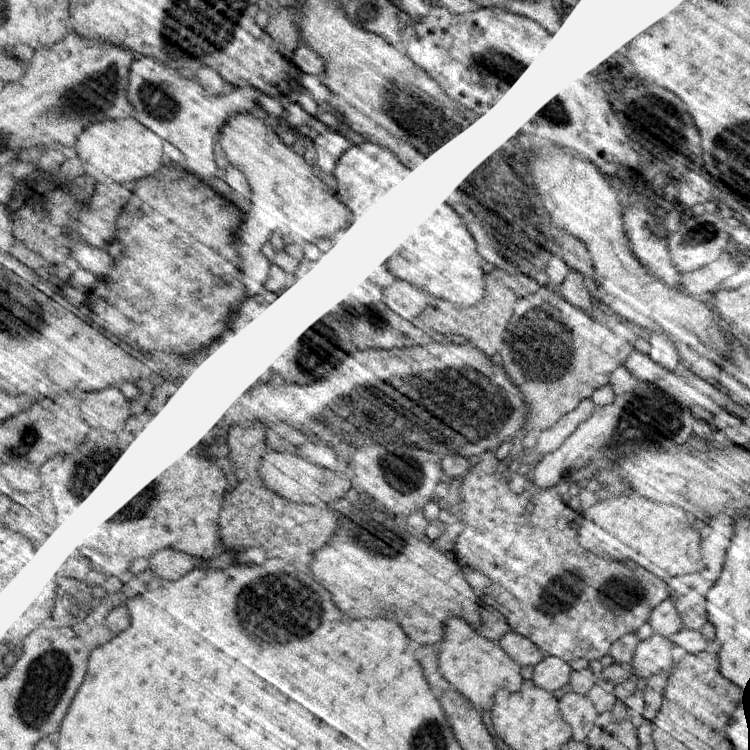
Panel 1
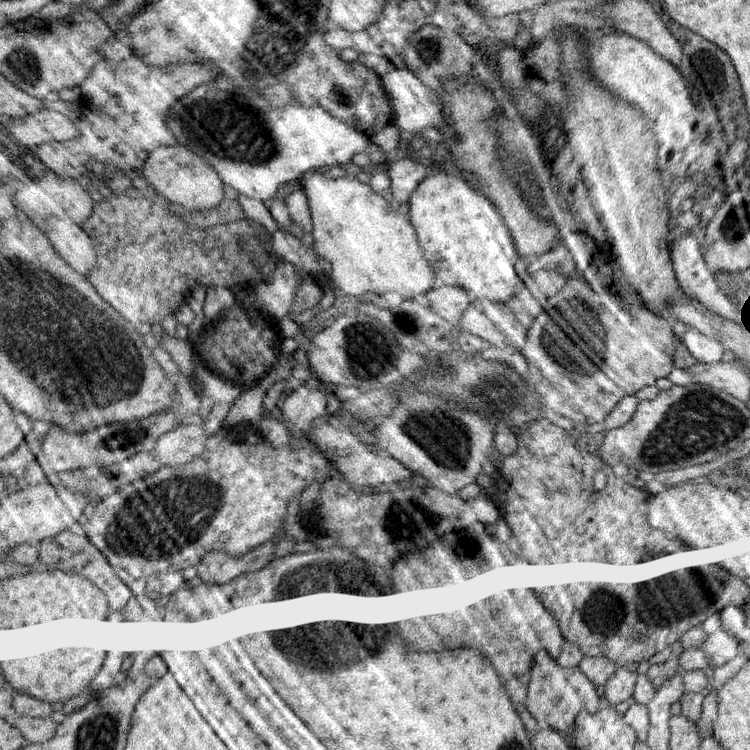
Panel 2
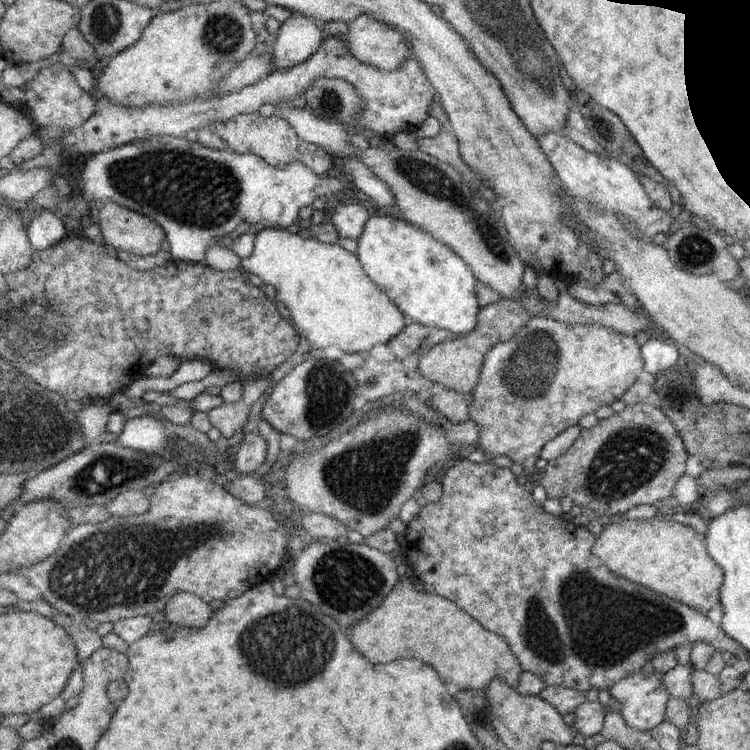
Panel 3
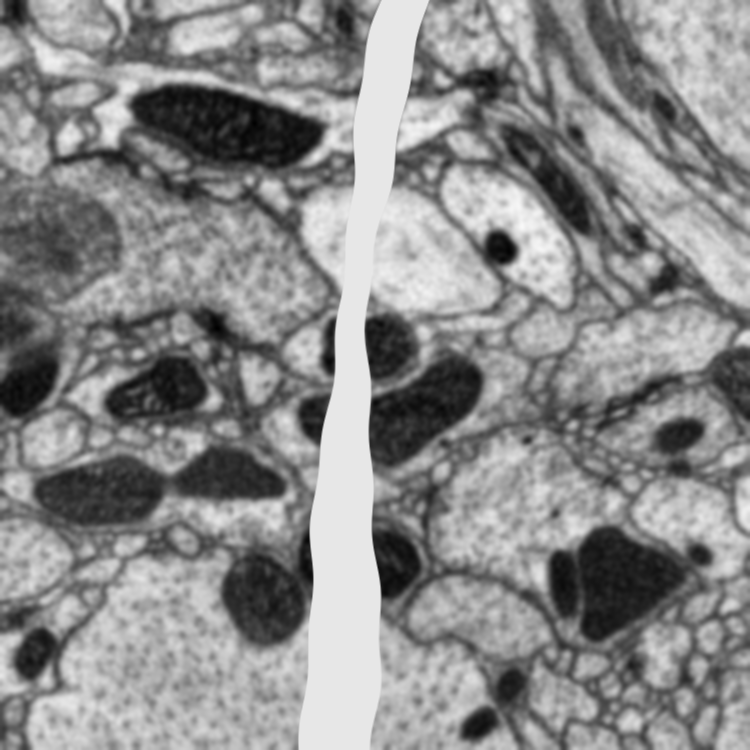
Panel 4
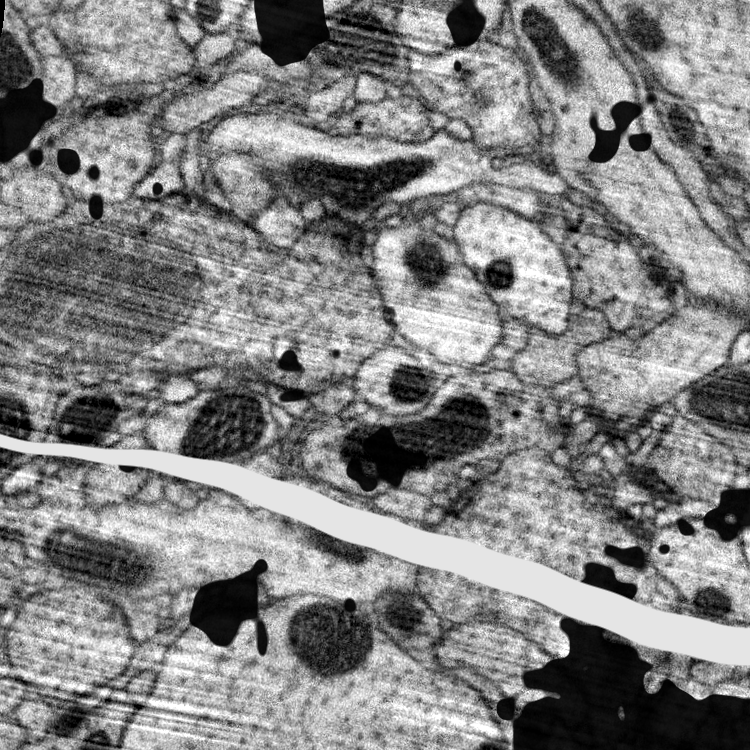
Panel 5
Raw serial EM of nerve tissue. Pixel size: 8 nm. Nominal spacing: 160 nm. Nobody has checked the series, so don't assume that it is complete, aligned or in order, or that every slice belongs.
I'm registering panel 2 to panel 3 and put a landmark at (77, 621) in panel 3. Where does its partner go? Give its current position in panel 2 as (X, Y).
(114, 573)

